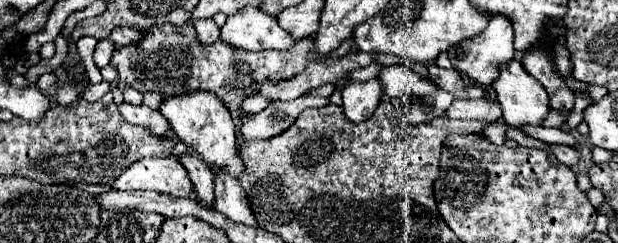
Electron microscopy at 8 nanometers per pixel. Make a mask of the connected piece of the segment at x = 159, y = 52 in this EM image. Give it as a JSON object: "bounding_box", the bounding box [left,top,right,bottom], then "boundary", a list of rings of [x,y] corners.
{"bounding_box":[110,22,326,118],"boundary":[[[190,22],[184,26],[174,24],[160,24],[152,26],[140,36],[136,44],[128,44],[116,48],[112,52],[110,64],[118,70],[118,90],[124,92],[126,86],[136,88],[138,92],[158,92],[164,98],[190,94],[196,90],[214,92],[222,104],[228,108],[232,118],[242,114],[244,98],[258,92],[264,82],[280,82],[296,76],[308,66],[308,60],[320,60],[326,56],[312,52],[312,38],[302,38],[294,44],[294,48],[286,52],[278,50],[264,50],[264,52],[250,52],[236,46],[230,46],[222,40],[214,44],[202,44],[196,38],[196,30]]]}

